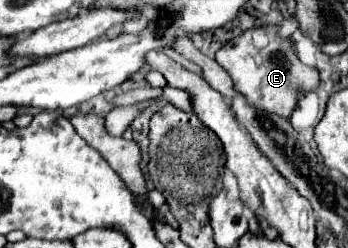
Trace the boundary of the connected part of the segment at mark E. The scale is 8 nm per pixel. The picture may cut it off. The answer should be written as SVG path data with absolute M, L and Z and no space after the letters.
M268 25L268 45L262 47L260 51L252 41L252 29L250 29L240 37L228 41L216 53L216 61L230 73L236 91L240 91L256 109L266 109L284 119L290 119L294 105L298 101L298 91L302 89L310 91L318 85L316 67L306 67L298 61L292 39L278 37L278 25Z

